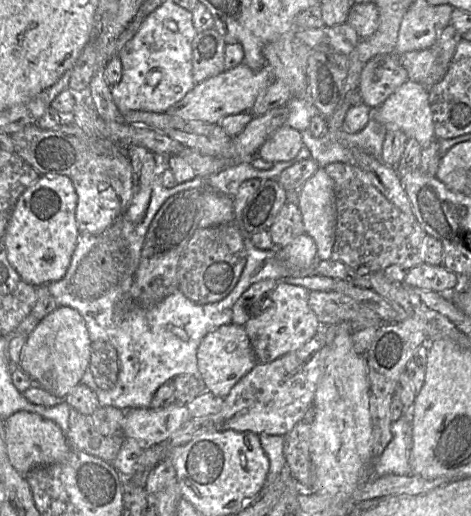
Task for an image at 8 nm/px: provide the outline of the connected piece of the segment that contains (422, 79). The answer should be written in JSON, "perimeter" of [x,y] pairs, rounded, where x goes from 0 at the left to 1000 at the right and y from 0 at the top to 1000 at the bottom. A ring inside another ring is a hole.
{"perimeter":[[[919,93],[885,97],[845,109],[849,122],[862,134],[866,155],[907,171],[934,159],[953,128],[930,128],[926,99]]]}

